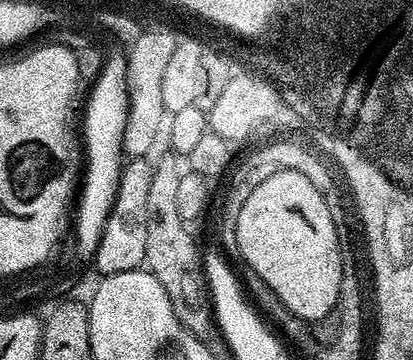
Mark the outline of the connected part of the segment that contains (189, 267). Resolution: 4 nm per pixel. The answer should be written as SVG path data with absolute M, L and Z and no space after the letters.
M166 154L153 167L153 182L149 182L149 199L145 202L145 258L146 270L161 282L177 320L190 333L204 339L214 329L214 315L207 287L206 274L203 272L201 248L191 237L188 221L177 214L177 185L183 172L181 164L174 155Z

